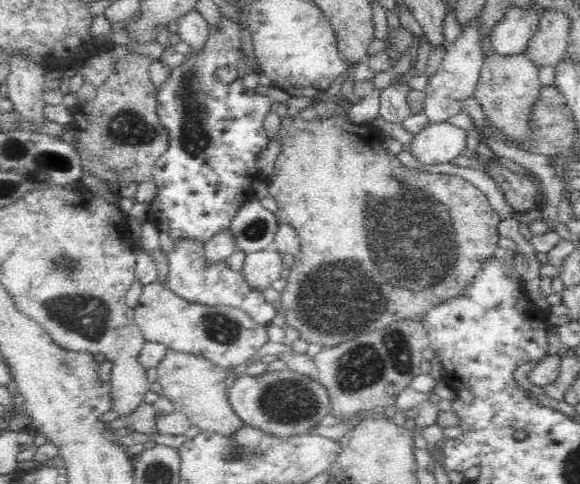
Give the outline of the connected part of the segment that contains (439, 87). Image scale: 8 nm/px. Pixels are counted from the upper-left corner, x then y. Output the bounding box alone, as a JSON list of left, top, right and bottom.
[423,18,484,123]

